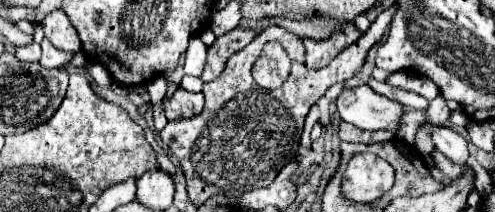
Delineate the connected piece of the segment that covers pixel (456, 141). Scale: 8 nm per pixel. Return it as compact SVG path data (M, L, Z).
M434 128L432 140L436 144L436 150L440 150L446 158L450 158L454 164L464 166L468 160L468 146L464 136L450 128Z

